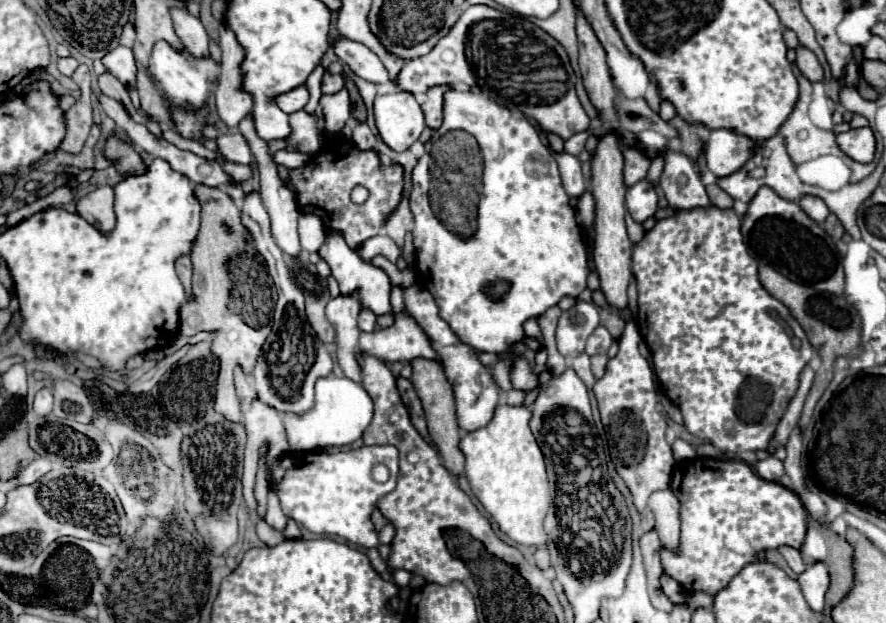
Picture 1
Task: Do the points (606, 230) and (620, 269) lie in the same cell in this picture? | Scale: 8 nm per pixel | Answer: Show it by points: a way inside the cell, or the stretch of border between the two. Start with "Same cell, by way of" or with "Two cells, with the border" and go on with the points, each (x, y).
Same cell, by way of (609, 250)

